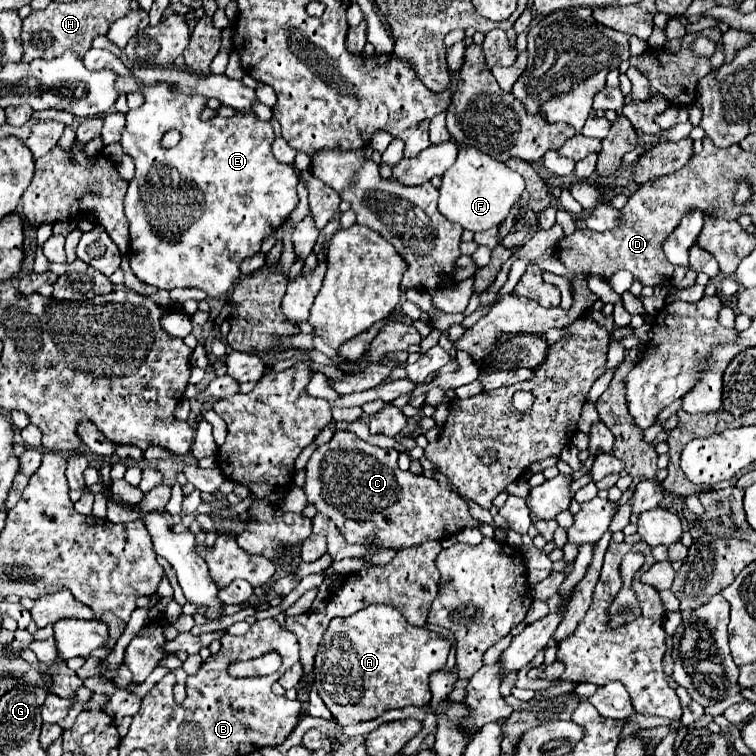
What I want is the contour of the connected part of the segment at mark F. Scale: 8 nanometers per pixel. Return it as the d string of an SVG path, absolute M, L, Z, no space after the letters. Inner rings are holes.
M461 146L457 162L443 174L439 188L439 210L449 220L463 224L463 228L481 232L491 226L499 226L507 218L511 206L519 200L523 190L523 176L511 170L505 162L495 160L493 156L479 152L477 148Z

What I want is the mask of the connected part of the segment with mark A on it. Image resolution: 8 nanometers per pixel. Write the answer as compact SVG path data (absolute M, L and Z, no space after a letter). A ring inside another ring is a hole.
M367 606L359 612L355 612L353 616L349 618L333 618L329 622L329 628L325 630L325 636L323 636L323 642L319 646L319 652L315 656L315 664L313 664L313 688L319 692L321 700L325 702L325 706L331 710L333 718L345 726L345 724L357 724L357 722L363 722L363 720L373 720L373 718L379 718L385 710L393 710L393 708L405 708L405 706L425 706L431 702L431 692L429 692L429 674L439 670L441 666L445 666L447 662L447 654L449 654L449 648L451 648L451 642L445 640L445 638L437 638L433 636L429 630L425 628L417 628L417 626L409 626L407 620L393 608L393 606Z

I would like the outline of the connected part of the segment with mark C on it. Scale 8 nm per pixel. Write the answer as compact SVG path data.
M337 432L327 444L319 446L307 462L307 476L303 486L307 504L315 506L319 514L333 520L347 542L365 542L371 534L375 534L383 548L409 548L427 540L443 540L457 534L461 528L475 528L481 524L469 516L465 500L459 494L451 492L447 484L399 470L397 456L399 452L395 448L379 448L367 444L357 438L355 432Z

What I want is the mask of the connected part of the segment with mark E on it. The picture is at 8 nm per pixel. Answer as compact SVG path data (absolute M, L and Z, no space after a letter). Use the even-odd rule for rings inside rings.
M87 50L83 64L89 70L113 70L117 74L115 88L128 94L141 92L145 102L137 110L127 112L127 126L121 136L125 154L133 156L135 176L125 196L125 216L129 220L129 260L135 276L161 290L171 288L201 288L209 298L219 298L231 292L241 276L241 262L259 252L267 234L275 234L279 226L297 206L299 174L293 166L281 164L273 158L271 142L275 140L269 122L261 122L253 112L235 114L233 118L215 116L213 120L201 120L201 112L207 108L207 98L197 94L183 94L171 82L143 84L133 76L109 50ZM167 130L179 130L181 142L175 148L161 148L161 136Z

